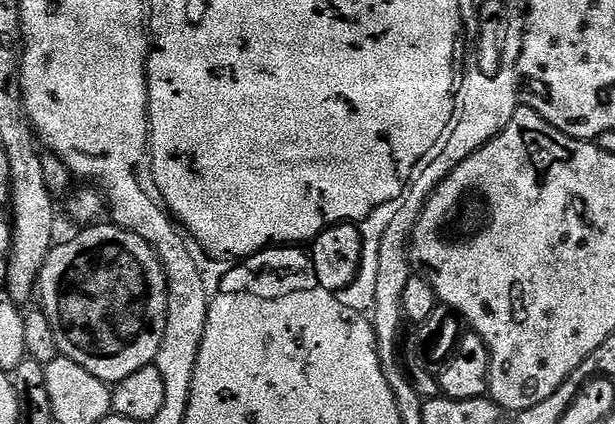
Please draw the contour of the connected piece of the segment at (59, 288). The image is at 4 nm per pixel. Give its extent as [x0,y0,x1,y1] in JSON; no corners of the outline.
[37,221,170,385]

